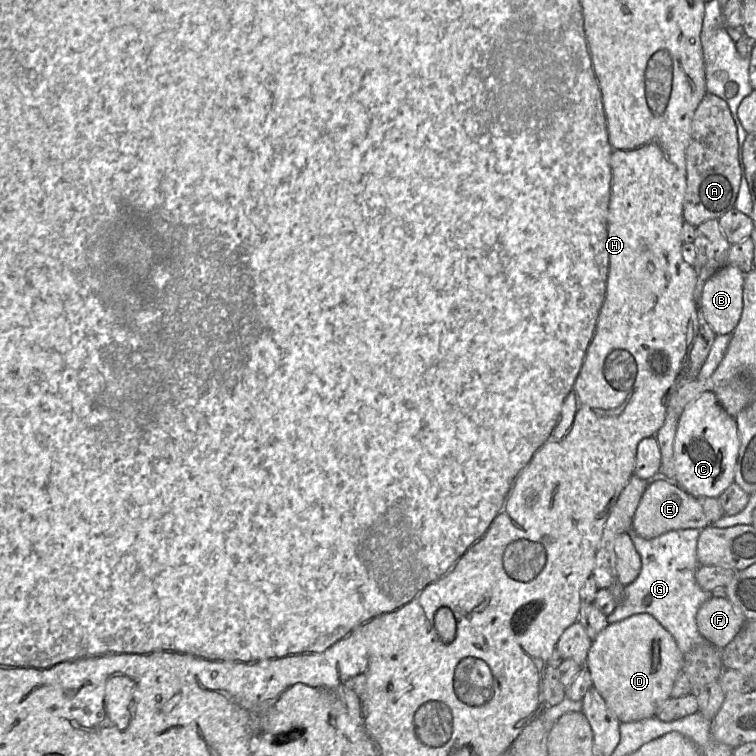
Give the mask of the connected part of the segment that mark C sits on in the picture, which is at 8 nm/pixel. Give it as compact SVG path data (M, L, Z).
M705 391L682 411L674 438L675 483L695 498L718 498L734 481L740 446L735 419L719 404L713 391Z

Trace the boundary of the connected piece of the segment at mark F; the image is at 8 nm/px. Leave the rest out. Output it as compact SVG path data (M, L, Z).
M710 596L696 615L700 634L718 649L723 649L746 621L742 612L727 597Z

